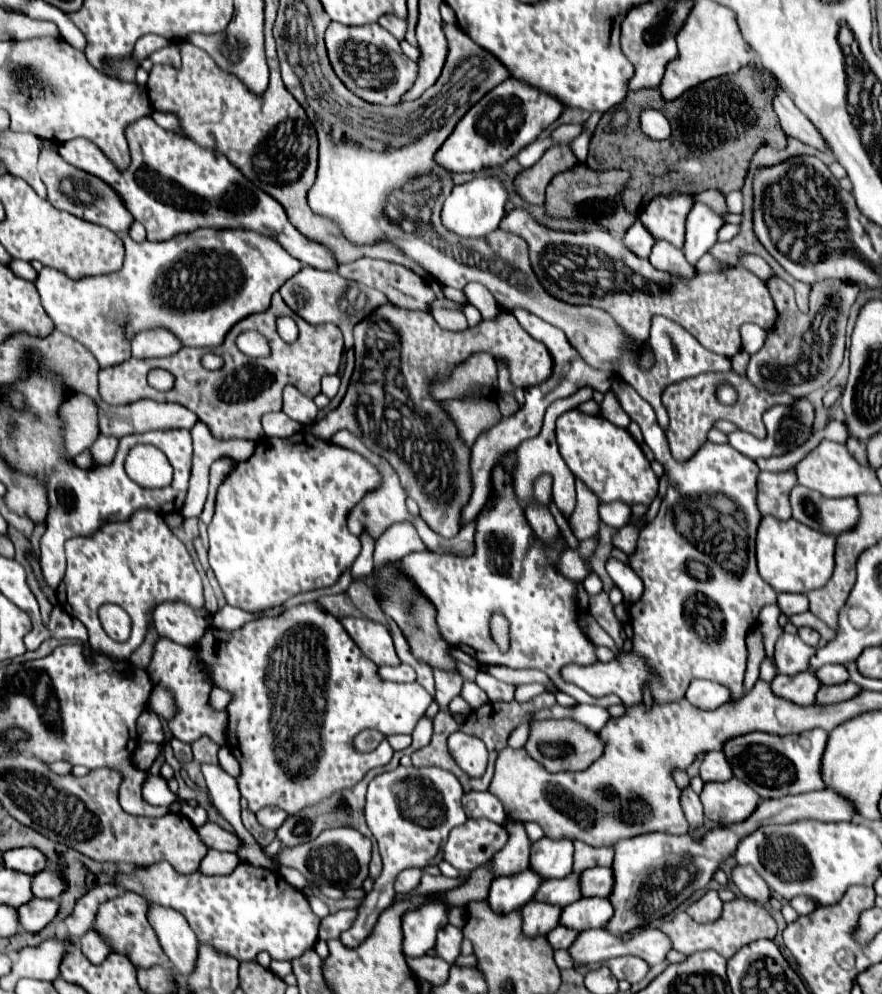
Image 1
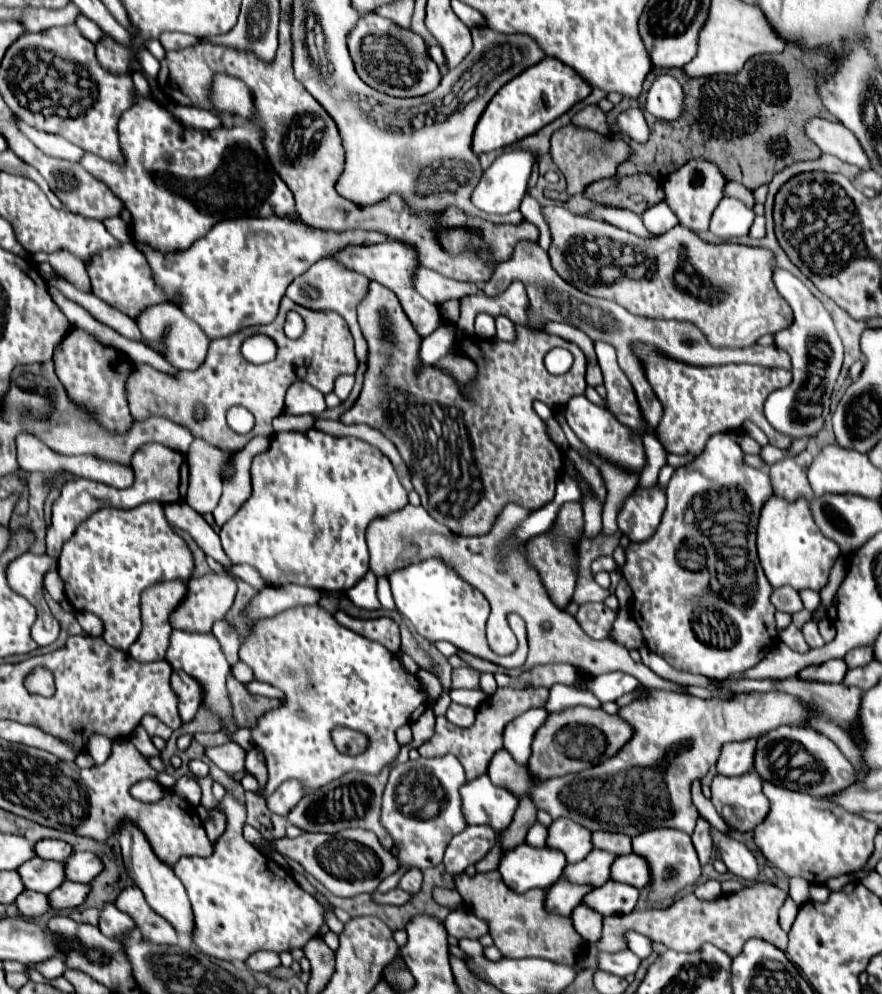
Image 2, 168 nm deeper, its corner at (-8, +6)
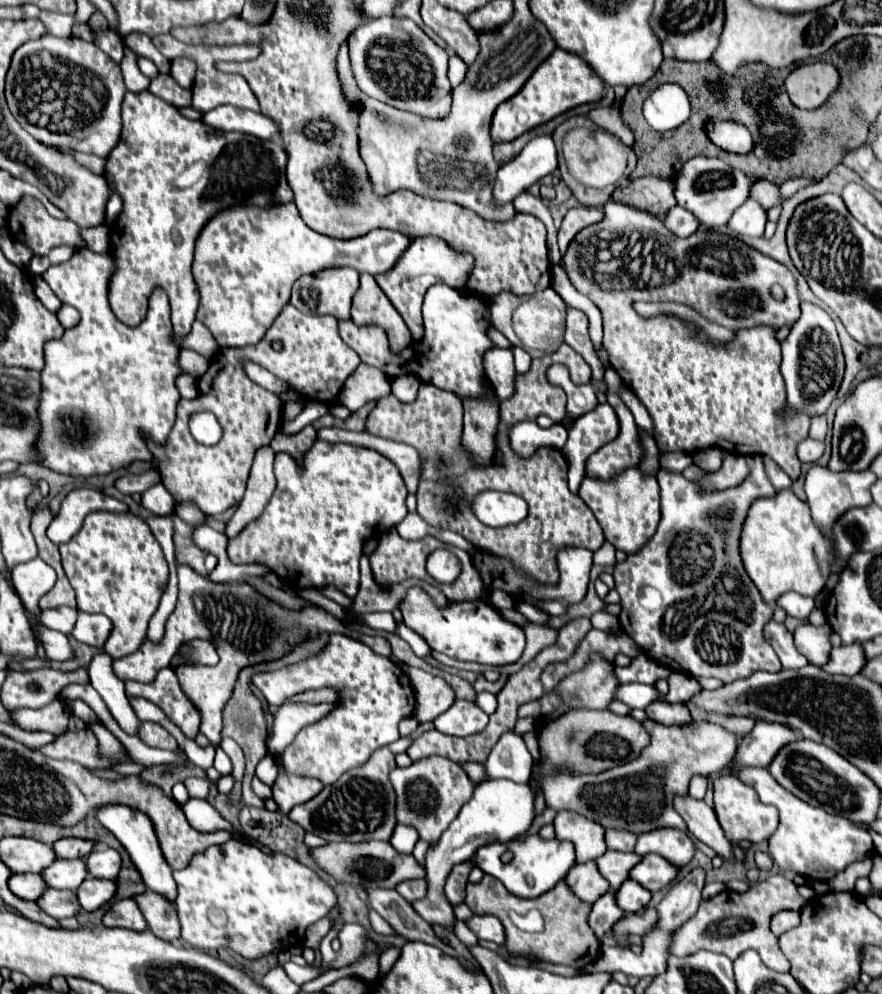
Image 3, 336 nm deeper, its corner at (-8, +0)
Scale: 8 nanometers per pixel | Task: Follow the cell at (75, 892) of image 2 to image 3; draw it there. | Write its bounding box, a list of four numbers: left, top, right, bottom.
[76,877,116,911]

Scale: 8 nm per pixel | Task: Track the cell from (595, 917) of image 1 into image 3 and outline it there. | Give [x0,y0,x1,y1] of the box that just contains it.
[616,879,652,913]

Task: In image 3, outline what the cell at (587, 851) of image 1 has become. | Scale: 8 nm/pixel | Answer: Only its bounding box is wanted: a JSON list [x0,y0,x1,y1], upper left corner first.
[606,831,636,851]

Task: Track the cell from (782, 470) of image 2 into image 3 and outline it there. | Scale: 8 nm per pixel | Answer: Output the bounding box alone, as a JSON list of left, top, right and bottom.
[798,437,824,461]

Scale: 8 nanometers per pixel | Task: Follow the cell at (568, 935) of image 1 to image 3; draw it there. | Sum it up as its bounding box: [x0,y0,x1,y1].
[588,891,626,939]

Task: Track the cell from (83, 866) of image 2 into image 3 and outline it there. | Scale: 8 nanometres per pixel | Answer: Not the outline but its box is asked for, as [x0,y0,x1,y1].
[86,847,122,879]

